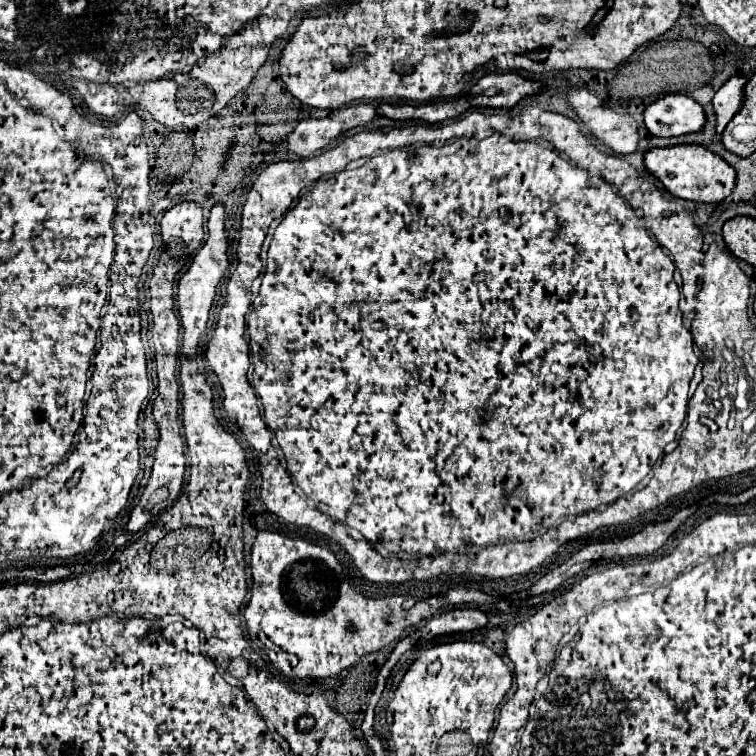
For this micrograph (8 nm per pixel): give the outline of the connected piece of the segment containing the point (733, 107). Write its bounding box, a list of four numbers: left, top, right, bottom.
[712,75,748,133]

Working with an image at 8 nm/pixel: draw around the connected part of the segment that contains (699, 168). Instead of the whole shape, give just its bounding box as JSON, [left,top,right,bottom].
[644,143,736,203]

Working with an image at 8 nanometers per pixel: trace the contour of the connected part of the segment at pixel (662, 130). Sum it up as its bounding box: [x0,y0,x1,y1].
[644,93,704,137]

